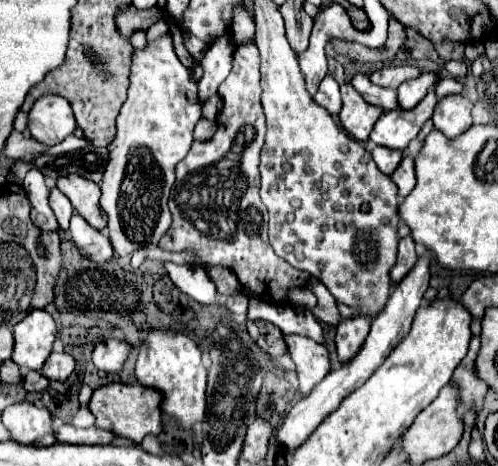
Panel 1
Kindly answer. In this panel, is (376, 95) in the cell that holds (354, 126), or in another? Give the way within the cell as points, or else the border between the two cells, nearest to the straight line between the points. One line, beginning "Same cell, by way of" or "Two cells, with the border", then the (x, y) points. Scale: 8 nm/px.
Two cells, with the border (350, 83), (369, 104), (374, 104), (384, 111)

